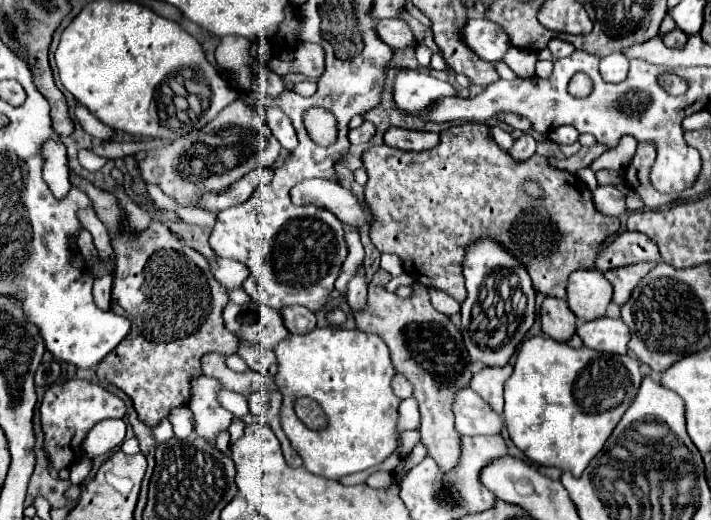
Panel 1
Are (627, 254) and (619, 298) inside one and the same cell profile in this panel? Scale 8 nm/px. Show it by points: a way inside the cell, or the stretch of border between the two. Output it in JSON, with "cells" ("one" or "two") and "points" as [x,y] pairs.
{"cells":"two","points":[[604,273],[608,270],[611,270],[612,268],[619,268],[620,266],[631,266],[634,264],[639,264],[640,262],[657,263]]}

